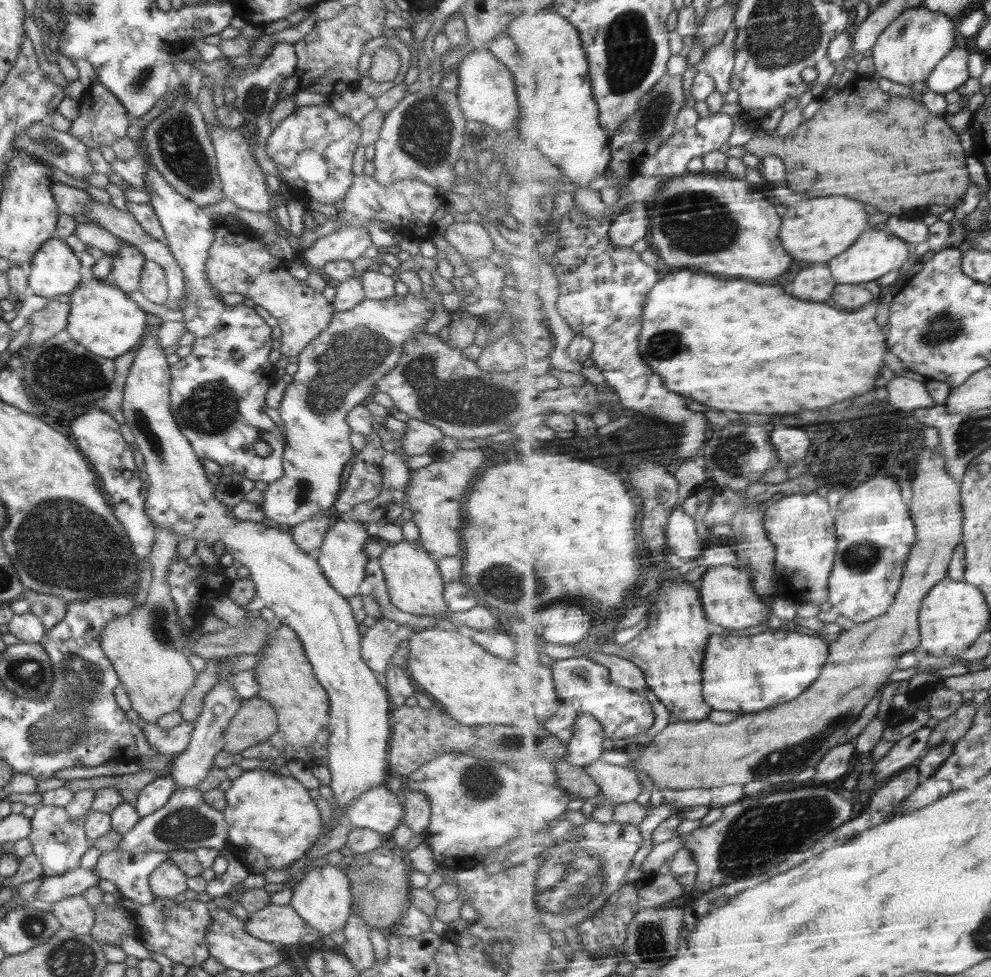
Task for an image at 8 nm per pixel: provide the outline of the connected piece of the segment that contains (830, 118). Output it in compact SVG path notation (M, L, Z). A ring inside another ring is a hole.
M856 77L853 83L848 88L842 88L831 99L824 101L820 112L807 121L804 120L797 129L793 130L787 135L770 135L760 134L754 137L746 145L746 150L750 153L758 154L762 158L766 158L772 154L781 156L787 164L786 182L794 194L814 194L814 198L818 198L818 194L827 195L848 195L850 198L864 201L866 204L877 206L882 212L887 212L892 215L909 218L916 221L918 218L922 218L927 214L927 210L930 206L946 205L949 208L951 206L958 206L966 198L968 190L970 190L970 184L974 184L970 179L970 166L968 166L968 155L964 152L960 136L956 133L956 130L946 122L945 116L931 112L922 101L915 100L911 97L900 97L900 95L889 94L888 92L882 92L878 81L869 77Z

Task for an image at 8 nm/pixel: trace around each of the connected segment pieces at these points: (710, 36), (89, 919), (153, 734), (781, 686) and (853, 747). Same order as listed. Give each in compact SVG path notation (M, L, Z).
M728 2L724 6L712 9L701 24L696 40L702 41L706 52L724 41L727 32L737 20L738 2Z
M81 895L70 896L52 906L51 914L60 926L80 936L91 935L95 911Z
M182 720L178 726L161 731L157 723L146 723L143 728L146 740L160 754L176 756L186 750L191 739L194 721Z
M805 630L801 631L774 631L774 632L763 632L757 635L749 635L749 636L733 636L731 633L723 633L723 634L715 634L711 637L709 642L709 648L707 649L707 655L705 660L705 697L706 700L716 708L716 710L721 711L730 711L735 712L740 715L748 714L748 713L761 713L762 711L776 708L780 705L785 705L788 702L792 702L796 700L796 698L800 697L801 694L804 694L810 687L814 685L820 678L823 670L826 666L829 666L829 658L830 658L830 650L831 642L827 639L820 638L820 635L807 632Z
M856 740L833 748L817 766L817 773L812 779L814 785L824 785L849 774L853 768L858 750Z

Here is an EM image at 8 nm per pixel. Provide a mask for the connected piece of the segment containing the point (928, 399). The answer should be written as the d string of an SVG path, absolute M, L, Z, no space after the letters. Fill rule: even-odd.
M896 377L888 384L889 405L899 412L916 412L922 408L933 408L937 401L930 394L927 382Z

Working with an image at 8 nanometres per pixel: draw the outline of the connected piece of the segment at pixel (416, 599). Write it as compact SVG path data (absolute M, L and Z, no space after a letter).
M404 540L389 545L379 559L390 602L396 608L418 616L439 614L448 609L443 597L445 582L442 580L437 561L418 541Z

